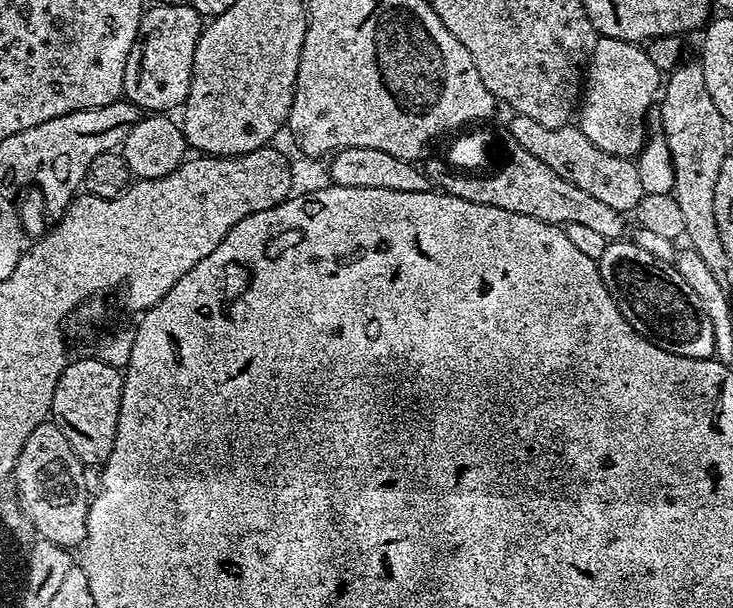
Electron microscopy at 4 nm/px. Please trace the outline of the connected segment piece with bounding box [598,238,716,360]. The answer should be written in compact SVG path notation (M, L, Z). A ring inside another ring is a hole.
M624 238L606 244L598 261L598 267L602 282L614 298L622 318L626 318L626 322L634 326L645 340L652 341L653 344L670 354L678 354L686 358L711 360L715 357L714 326L710 326L710 317L706 314L706 310L702 310L698 302L698 294L694 294L690 282L682 278L679 268L659 261L658 258L654 258L653 254L648 254L646 250L640 249L636 244Z

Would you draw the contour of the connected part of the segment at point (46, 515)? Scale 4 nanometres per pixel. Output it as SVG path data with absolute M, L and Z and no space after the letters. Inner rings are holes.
M45 422L34 426L30 438L26 438L26 446L22 446L22 454L18 454L14 487L20 508L39 539L49 540L69 550L83 545L86 522L90 519L90 488L88 492L84 485L84 472L85 465L80 463L78 454L74 454L70 442L66 442L66 434L62 434L57 424Z

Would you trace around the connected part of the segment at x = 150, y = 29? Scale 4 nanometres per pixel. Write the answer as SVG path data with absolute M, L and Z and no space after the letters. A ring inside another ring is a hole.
M162 2L149 7L140 18L140 33L136 36L134 46L130 50L130 58L126 58L126 78L124 79L124 96L131 104L148 114L164 114L168 108L179 109L190 94L190 82L194 70L194 50L198 46L200 33L204 31L205 21L198 9L191 3L182 2L178 6L166 6Z

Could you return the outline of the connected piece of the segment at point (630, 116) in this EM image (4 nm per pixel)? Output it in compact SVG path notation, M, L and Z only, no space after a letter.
M599 37L585 71L580 106L582 118L578 120L578 127L607 153L635 157L645 143L644 126L661 84L662 74L643 47L620 39Z

